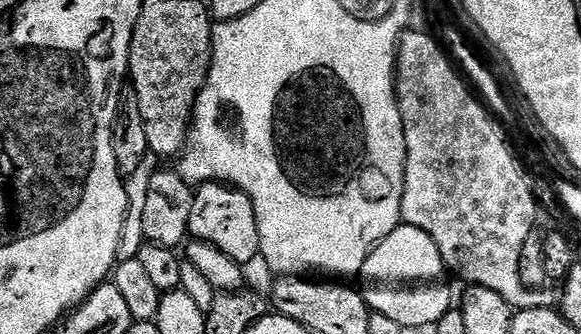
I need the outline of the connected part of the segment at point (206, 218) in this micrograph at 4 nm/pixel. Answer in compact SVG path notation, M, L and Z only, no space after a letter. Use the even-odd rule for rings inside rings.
M207 181L194 189L189 236L196 241L212 243L212 247L224 251L228 259L243 267L249 266L249 261L257 262L262 251L252 199L248 199L244 191L221 181Z

